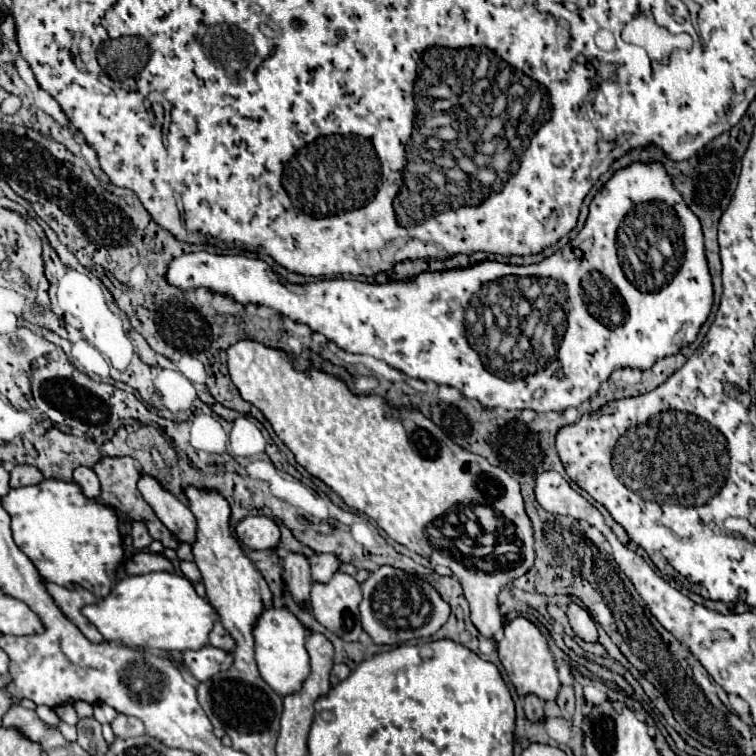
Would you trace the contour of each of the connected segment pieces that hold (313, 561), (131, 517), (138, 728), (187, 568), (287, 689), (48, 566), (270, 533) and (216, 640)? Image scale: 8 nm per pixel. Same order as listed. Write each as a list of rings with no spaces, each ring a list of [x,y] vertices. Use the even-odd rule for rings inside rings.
[[[315,554],[309,558],[309,566],[311,566],[311,580],[329,582],[329,578],[339,568],[339,560],[333,554]]]
[[[101,458],[101,462],[95,464],[95,474],[101,482],[101,500],[105,504],[109,504],[115,512],[119,512],[127,522],[143,522],[151,534],[153,540],[159,540],[165,548],[173,548],[177,550],[177,540],[171,536],[171,532],[161,524],[161,520],[155,516],[155,512],[151,510],[151,506],[143,500],[137,482],[141,478],[141,472],[137,468],[137,462],[133,458]]]
[[[119,714],[119,716],[111,722],[111,728],[113,728],[113,732],[115,732],[117,738],[131,738],[131,736],[141,736],[141,734],[145,734],[143,722],[141,722],[139,718],[125,716],[125,714]]]
[[[181,562],[181,572],[185,574],[187,580],[191,582],[201,582],[201,572],[197,570],[197,566],[193,562]]]
[[[269,608],[257,620],[253,630],[255,636],[255,662],[261,678],[279,694],[289,696],[301,690],[301,684],[309,676],[309,654],[305,650],[305,634],[303,624],[287,610],[287,608]]]
[[[43,480],[37,486],[25,486],[11,490],[7,496],[1,498],[3,508],[11,516],[11,530],[15,544],[23,554],[29,556],[29,560],[35,564],[37,572],[59,586],[73,586],[79,584],[87,588],[97,598],[103,598],[109,594],[117,566],[123,560],[123,548],[121,548],[121,536],[119,536],[119,518],[117,514],[99,504],[97,500],[89,500],[83,496],[81,488],[75,482],[61,482],[61,480]]]
[[[247,516],[237,524],[235,536],[251,550],[275,548],[281,540],[279,526],[265,516]]]
[[[217,620],[215,622],[215,626],[213,626],[213,630],[209,632],[209,646],[215,646],[215,648],[221,648],[221,650],[231,650],[233,648],[233,638],[223,630],[223,626],[221,626],[221,622]]]

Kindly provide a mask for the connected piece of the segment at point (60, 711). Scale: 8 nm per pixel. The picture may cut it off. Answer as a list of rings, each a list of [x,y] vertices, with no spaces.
[[[63,704],[63,706],[55,708],[55,712],[57,712],[57,716],[59,716],[61,720],[65,720],[67,724],[77,724],[77,714],[75,714],[75,708],[73,708],[71,704]]]

